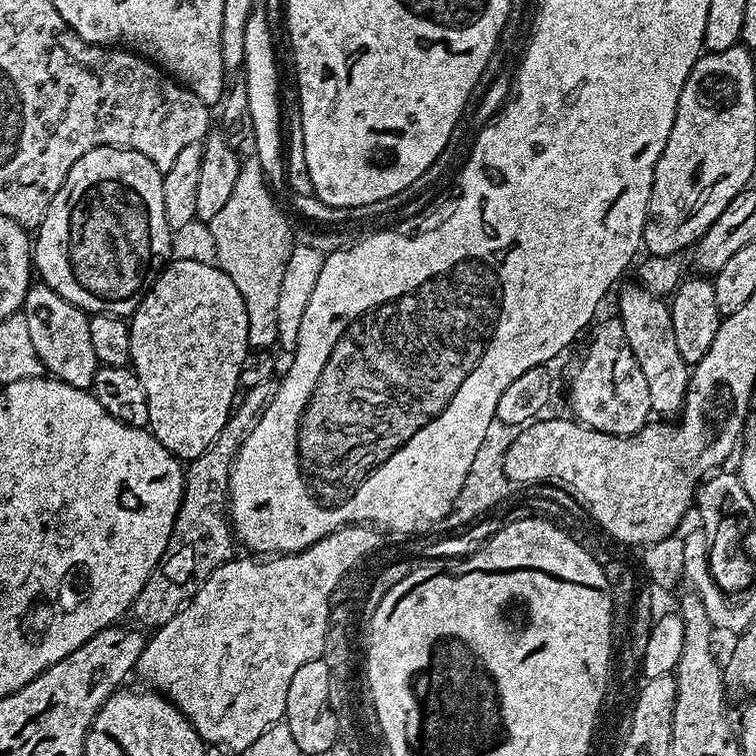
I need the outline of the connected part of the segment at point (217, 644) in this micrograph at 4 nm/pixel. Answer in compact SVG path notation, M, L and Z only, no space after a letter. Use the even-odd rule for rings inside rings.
M349 526L340 528L337 532L331 532L326 538L314 542L306 550L291 554L276 554L271 558L248 558L252 560L239 560L233 558L227 560L218 570L206 578L206 582L192 596L192 601L183 608L170 622L166 622L162 627L155 629L147 637L142 654L136 663L135 675L141 676L145 680L149 689L155 690L161 696L167 696L170 703L184 715L194 726L194 730L208 746L219 746L227 748L233 753L242 754L257 738L262 738L266 729L272 728L275 724L281 723L286 710L286 693L290 690L290 682L294 679L294 673L301 666L306 666L306 662L314 662L321 659L324 654L324 643L328 632L328 613L336 592L336 587L340 584L340 579L359 562L363 556L368 556L380 544L381 533L372 526Z

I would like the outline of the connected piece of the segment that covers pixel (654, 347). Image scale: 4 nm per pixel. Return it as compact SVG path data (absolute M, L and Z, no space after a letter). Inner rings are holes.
M639 282L628 284L620 292L620 313L618 319L622 330L626 330L626 342L642 366L646 386L650 390L650 406L660 418L675 417L684 409L684 399L688 393L690 365L678 354L678 341L674 339L672 309L661 297L655 296L649 288Z

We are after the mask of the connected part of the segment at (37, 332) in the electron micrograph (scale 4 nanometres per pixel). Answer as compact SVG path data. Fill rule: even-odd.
M33 283L24 299L23 314L30 329L30 338L38 358L42 358L45 373L75 388L91 389L92 379L98 367L94 345L90 342L90 316L83 308L66 302L50 286Z

